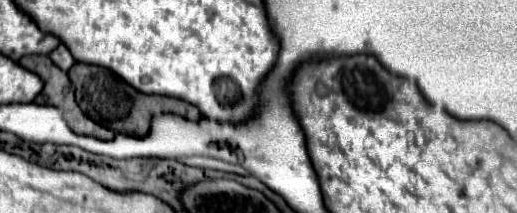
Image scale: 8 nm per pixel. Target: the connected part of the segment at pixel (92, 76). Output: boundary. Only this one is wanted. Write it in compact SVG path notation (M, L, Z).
M75 63L69 71L69 79L75 85L75 97L77 105L81 111L93 119L99 125L105 125L107 129L115 133L125 133L133 137L143 137L147 135L151 127L151 117L161 115L161 113L179 113L187 119L199 119L199 109L183 99L175 97L163 97L163 95L145 95L137 89L133 89L129 83L125 83L119 75L115 75L109 69L97 67L97 65L85 65L85 63Z

